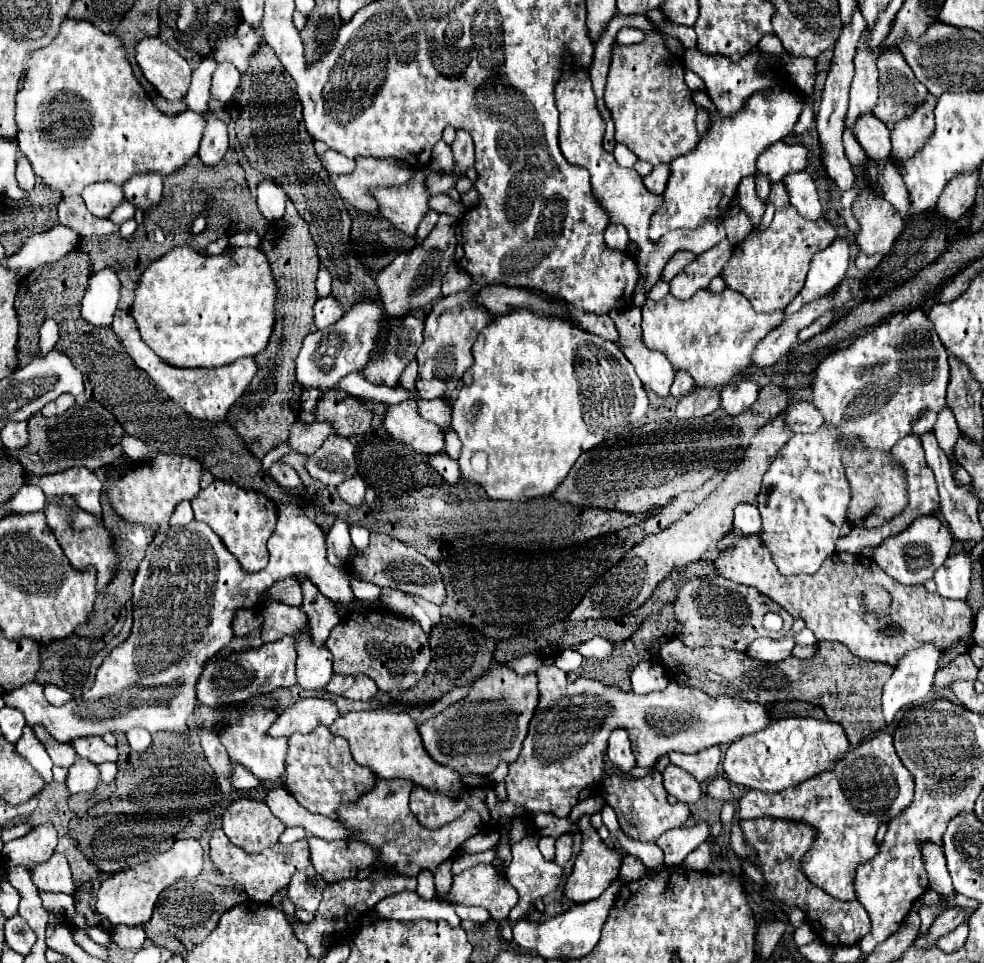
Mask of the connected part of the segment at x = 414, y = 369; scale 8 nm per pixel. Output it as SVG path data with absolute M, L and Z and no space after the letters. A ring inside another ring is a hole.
M416 360L410 361L408 367L404 369L400 381L398 381L398 387L404 387L408 391L414 391L414 381L416 381L418 373L418 364Z

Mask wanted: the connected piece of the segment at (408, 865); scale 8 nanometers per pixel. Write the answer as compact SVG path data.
M376 777L374 787L358 797L358 801L350 801L350 805L342 805L338 809L338 821L354 833L352 839L362 841L370 845L376 853L376 863L372 865L372 871L384 869L386 873L402 875L402 877L418 877L422 869L434 873L442 861L448 861L452 857L452 851L458 849L468 837L480 833L482 821L476 813L464 813L454 823L448 823L440 829L426 829L420 825L420 821L414 817L414 813L408 807L408 795L412 791L414 783L406 779L382 779Z

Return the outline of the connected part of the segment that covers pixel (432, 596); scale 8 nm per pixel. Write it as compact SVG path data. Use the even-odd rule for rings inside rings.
M372 533L370 545L364 551L358 551L358 549L352 551L350 565L352 565L352 569L356 569L360 573L362 579L376 583L378 587L400 589L408 595L422 597L436 605L442 605L442 601L446 601L446 589L444 589L444 581L442 581L442 573L440 573L438 565L434 561L430 561L428 557L424 557L422 553L418 553L416 549L400 543L394 537Z

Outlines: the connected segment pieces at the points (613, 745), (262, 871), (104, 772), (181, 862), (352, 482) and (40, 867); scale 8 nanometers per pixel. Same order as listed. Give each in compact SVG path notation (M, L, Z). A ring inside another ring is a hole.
M618 729L610 735L608 739L608 751L606 751L606 757L610 759L610 763L614 767L618 767L620 771L624 773L630 773L632 769L636 769L636 757L630 749L630 739L628 739L628 733Z
M218 827L210 839L210 859L214 861L216 869L220 869L228 879L238 881L244 885L246 893L250 899L254 901L262 901L268 903L272 899L272 895L280 889L284 889L292 875L300 869L306 869L310 865L310 853L308 853L308 841L296 841L292 845L274 845L258 855L248 855L246 851L238 849L236 845L230 845L230 839L222 833L222 829Z
M115 762L102 763L98 769L100 769L100 781L114 783L114 779L118 775L118 767L116 767Z
M196 839L176 841L170 851L104 879L96 893L96 911L110 919L114 925L144 925L152 917L152 909L158 901L160 891L164 891L176 881L196 879L202 873L202 859L204 849Z
M354 475L354 477L350 477L338 485L338 493L348 505L362 505L364 503L364 491L366 491L366 483L360 475Z
M54 853L48 861L36 863L30 869L32 881L36 889L42 891L60 891L60 893L74 893L74 881L68 867L68 861L62 853Z

